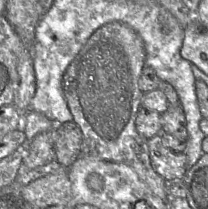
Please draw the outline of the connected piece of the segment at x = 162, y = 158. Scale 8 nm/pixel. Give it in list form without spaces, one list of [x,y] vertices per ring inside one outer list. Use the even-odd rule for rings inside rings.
[[[161,134],[147,141],[151,165],[166,182],[183,179],[187,171],[185,153],[174,152],[164,146]]]

